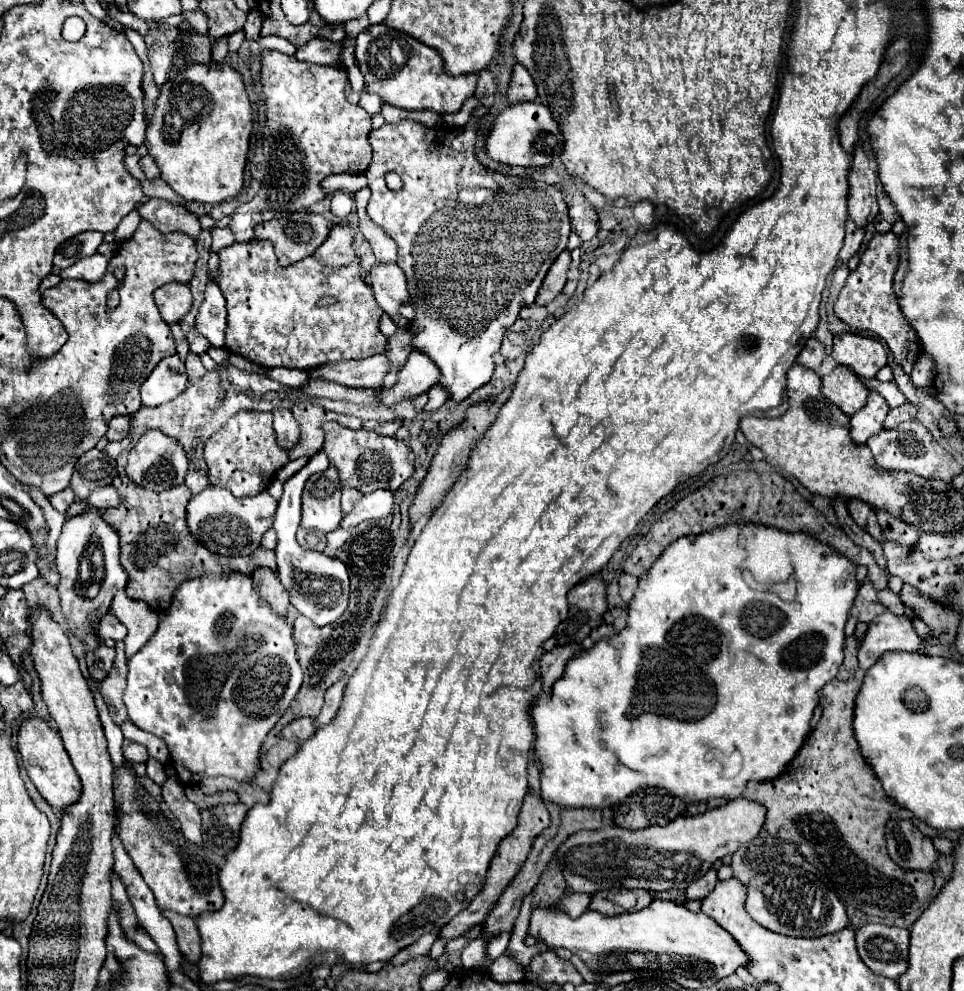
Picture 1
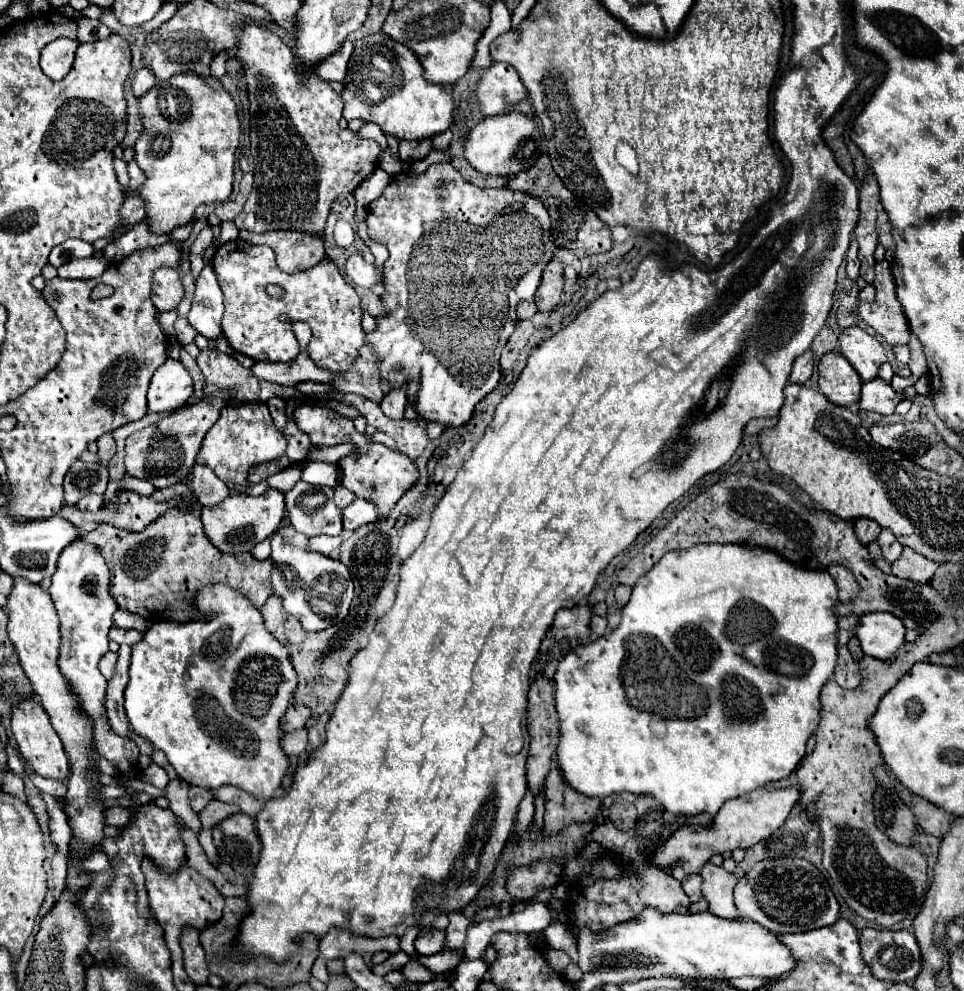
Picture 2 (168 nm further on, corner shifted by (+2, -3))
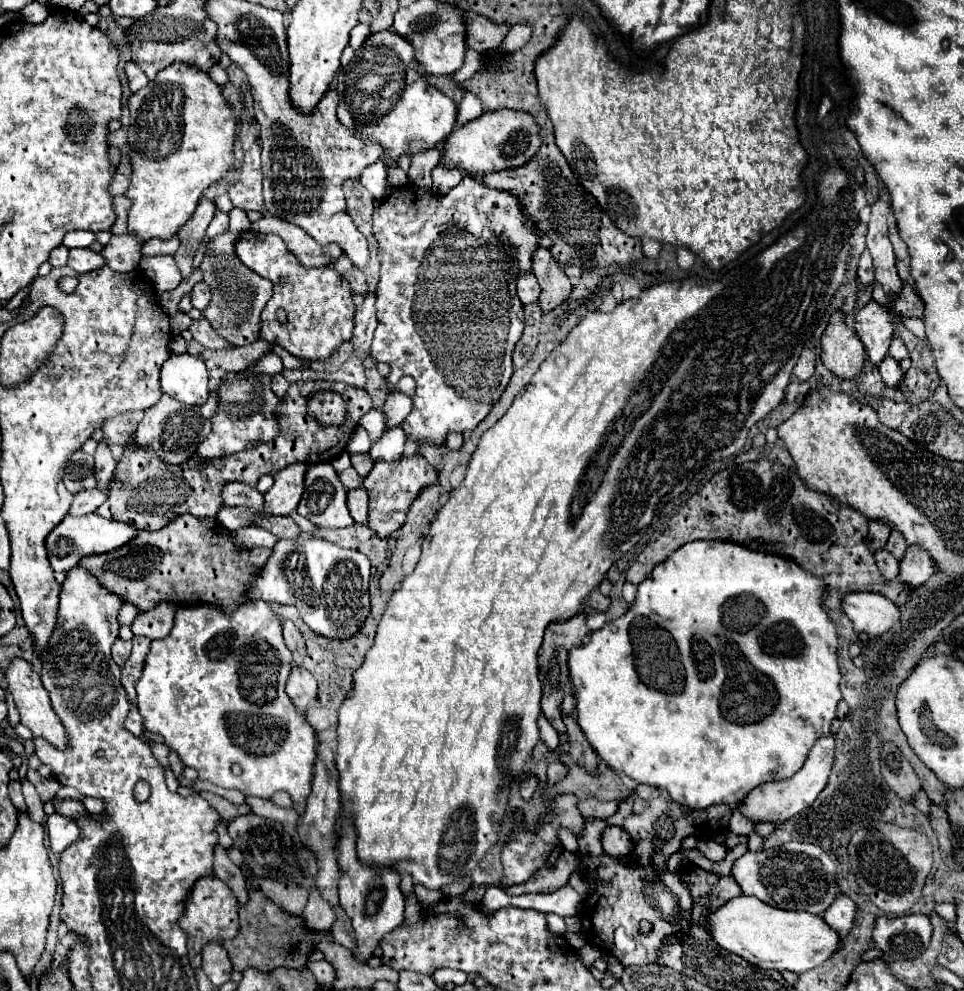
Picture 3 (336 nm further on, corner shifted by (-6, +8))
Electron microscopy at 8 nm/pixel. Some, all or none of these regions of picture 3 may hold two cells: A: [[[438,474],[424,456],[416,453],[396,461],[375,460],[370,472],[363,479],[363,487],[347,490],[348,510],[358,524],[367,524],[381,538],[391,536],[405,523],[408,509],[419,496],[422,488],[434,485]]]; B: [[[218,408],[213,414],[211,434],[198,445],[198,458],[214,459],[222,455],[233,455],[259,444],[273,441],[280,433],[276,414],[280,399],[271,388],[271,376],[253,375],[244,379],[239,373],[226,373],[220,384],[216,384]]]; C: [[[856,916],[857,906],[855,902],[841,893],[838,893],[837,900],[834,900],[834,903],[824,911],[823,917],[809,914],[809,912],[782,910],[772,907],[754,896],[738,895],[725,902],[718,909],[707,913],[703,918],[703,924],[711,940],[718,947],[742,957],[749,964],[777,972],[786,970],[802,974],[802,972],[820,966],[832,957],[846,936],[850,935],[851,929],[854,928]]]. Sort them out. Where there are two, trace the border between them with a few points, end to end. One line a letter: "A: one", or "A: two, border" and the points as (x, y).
A: two, border (363, 487), (368, 495), (367, 523)
B: one
C: two, border (823, 917), (822, 919), (837, 934), (841, 942)

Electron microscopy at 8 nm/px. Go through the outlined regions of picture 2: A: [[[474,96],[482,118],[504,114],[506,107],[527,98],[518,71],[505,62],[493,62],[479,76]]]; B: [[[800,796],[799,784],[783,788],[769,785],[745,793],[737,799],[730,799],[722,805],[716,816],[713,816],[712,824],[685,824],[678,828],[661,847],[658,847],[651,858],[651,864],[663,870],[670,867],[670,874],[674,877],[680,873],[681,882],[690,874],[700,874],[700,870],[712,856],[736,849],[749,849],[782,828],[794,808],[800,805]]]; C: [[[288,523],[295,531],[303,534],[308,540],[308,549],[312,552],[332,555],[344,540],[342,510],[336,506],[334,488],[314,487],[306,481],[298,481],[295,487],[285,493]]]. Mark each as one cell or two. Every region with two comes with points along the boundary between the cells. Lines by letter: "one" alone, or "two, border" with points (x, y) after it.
A: one
B: one
C: two, border (343, 535), (318, 534), (309, 538)

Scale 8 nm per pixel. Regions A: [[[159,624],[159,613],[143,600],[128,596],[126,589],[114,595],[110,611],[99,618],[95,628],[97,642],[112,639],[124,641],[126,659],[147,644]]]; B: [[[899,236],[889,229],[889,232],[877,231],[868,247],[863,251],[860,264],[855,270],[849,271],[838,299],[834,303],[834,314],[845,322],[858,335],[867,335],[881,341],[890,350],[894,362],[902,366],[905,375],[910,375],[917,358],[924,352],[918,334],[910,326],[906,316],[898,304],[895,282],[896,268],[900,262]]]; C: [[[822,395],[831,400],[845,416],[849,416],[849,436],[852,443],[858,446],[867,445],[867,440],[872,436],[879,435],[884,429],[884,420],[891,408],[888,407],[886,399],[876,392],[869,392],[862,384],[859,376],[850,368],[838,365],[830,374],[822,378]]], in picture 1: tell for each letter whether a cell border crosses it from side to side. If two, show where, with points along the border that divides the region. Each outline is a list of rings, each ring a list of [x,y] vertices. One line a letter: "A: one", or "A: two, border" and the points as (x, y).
A: two, border (110, 610), (126, 629), (123, 640)
B: one
C: two, border (869, 392), (867, 402), (854, 415), (849, 417)

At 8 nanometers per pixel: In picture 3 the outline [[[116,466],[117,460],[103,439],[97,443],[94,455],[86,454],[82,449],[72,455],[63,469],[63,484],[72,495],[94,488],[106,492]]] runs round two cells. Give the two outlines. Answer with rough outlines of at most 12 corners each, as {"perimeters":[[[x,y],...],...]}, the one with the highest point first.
{"perimeters":[[[104,439],[93,458],[97,488],[106,492],[117,460]],[[81,450],[63,469],[70,494],[98,487],[93,455]]]}

